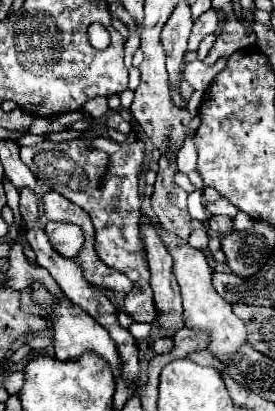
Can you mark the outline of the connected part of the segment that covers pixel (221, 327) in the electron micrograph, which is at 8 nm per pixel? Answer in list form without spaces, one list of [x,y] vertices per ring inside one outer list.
[[[158,222],[156,224],[156,230],[158,234],[162,236],[168,252],[172,254],[174,258],[174,274],[176,274],[176,280],[180,284],[180,290],[182,290],[182,300],[184,300],[184,326],[188,328],[194,328],[194,330],[204,330],[204,332],[210,332],[212,340],[210,340],[210,346],[208,350],[220,358],[222,362],[226,362],[226,370],[236,382],[244,384],[244,378],[238,374],[238,370],[232,366],[232,362],[238,362],[238,348],[246,342],[246,326],[240,318],[234,316],[232,312],[232,304],[226,302],[212,286],[212,268],[206,260],[206,256],[192,248],[188,242],[180,240],[178,236],[174,236],[172,232],[166,232]]]

